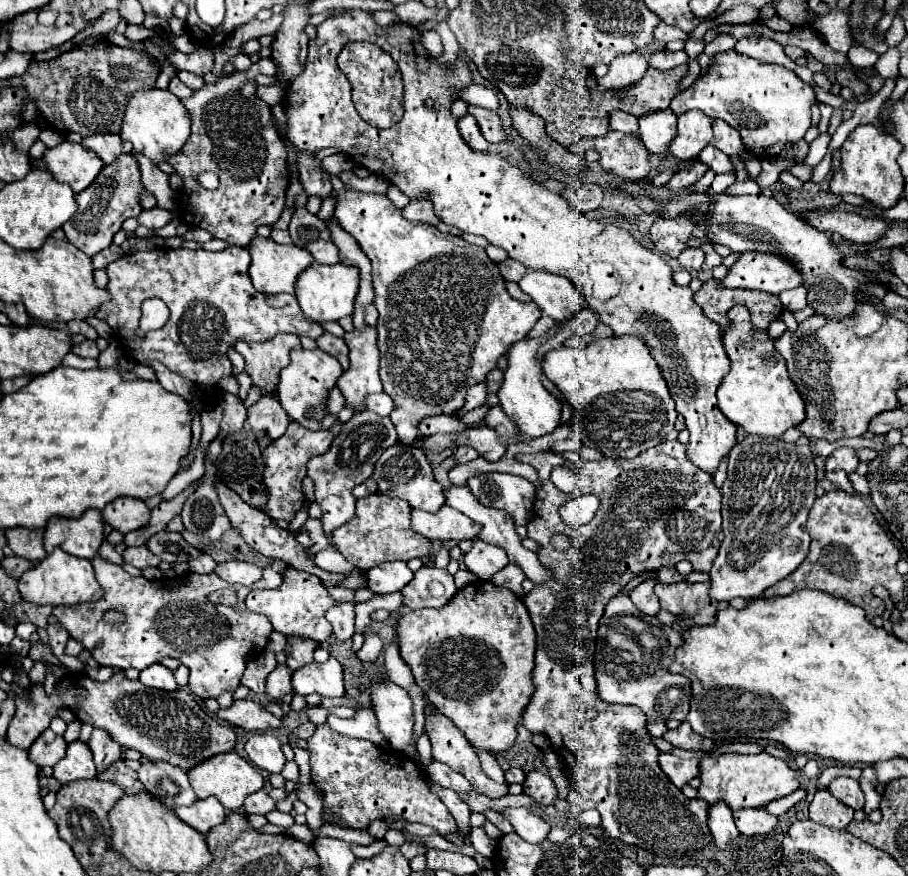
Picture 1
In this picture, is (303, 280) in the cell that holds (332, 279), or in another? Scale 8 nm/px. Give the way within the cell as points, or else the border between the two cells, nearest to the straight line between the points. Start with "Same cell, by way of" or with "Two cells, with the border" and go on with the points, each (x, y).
Same cell, by way of (318, 287)

